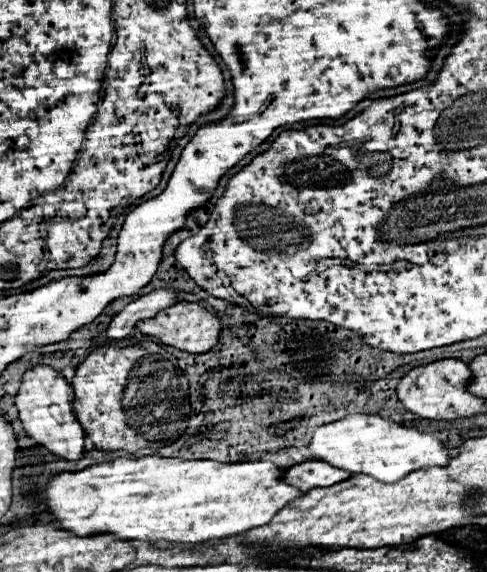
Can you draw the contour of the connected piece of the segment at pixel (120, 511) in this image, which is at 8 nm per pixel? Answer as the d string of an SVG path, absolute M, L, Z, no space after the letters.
M158 455L140 459L118 457L110 463L92 465L78 473L60 473L50 479L44 499L54 519L66 531L76 535L116 535L120 539L166 541L166 543L204 543L246 533L254 527L270 523L270 519L290 501L302 495L300 489L282 481L284 469L270 461L248 463L216 463L216 461L182 461Z

